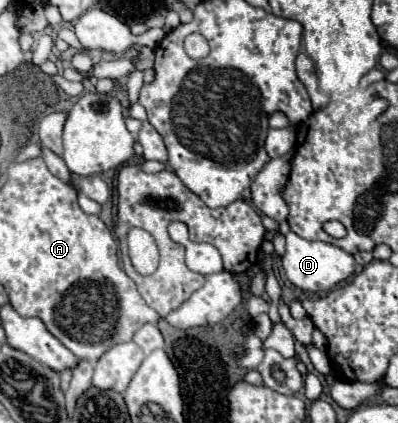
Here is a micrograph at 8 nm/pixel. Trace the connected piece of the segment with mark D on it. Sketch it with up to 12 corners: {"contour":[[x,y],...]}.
{"contour":[[287,233],[285,275],[329,291],[355,273],[353,255]]}

